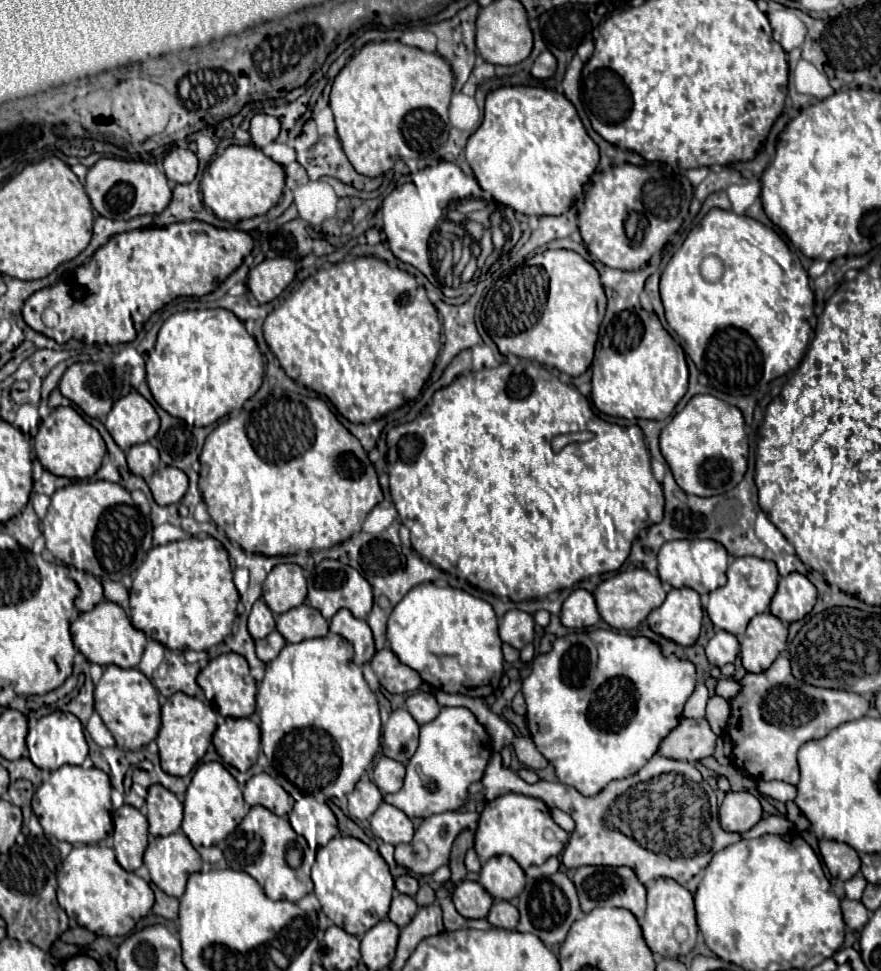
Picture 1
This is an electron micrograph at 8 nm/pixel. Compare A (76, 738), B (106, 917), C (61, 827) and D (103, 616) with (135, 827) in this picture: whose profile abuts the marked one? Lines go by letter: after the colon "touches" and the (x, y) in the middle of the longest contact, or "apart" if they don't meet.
A: apart
B: touches (118, 862)
C: touches (113, 824)
D: apart

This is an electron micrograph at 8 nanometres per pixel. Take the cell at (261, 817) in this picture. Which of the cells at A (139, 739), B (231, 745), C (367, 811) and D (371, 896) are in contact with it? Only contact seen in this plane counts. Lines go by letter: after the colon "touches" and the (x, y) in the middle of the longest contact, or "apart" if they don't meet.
A: apart
B: apart
C: apart
D: touches (310, 877)

